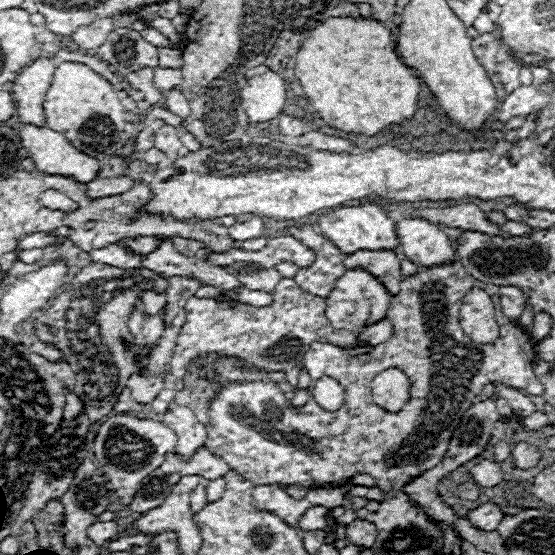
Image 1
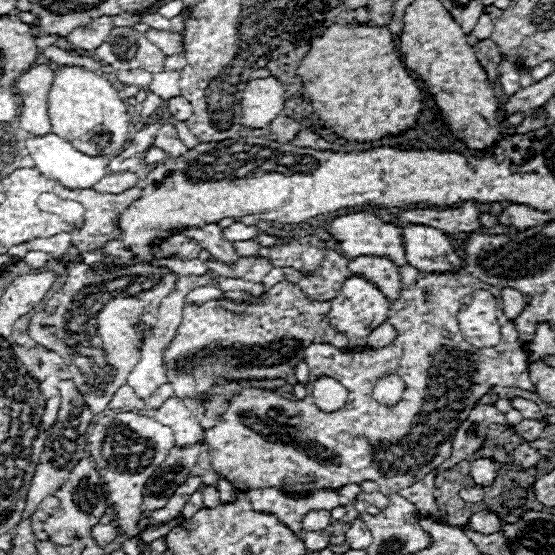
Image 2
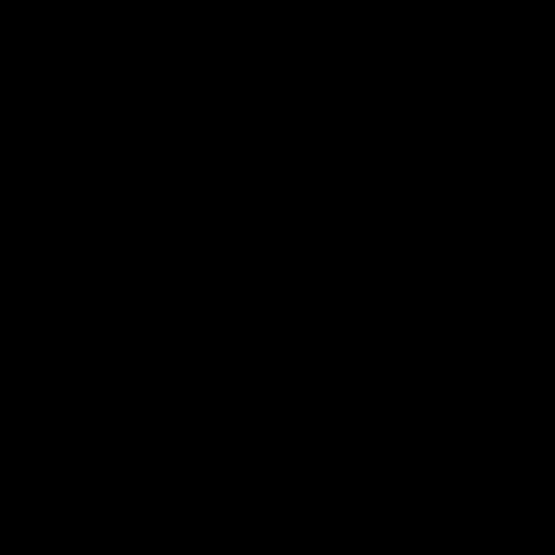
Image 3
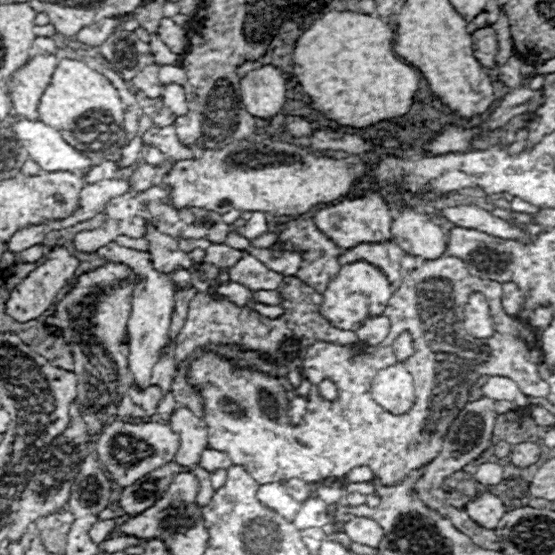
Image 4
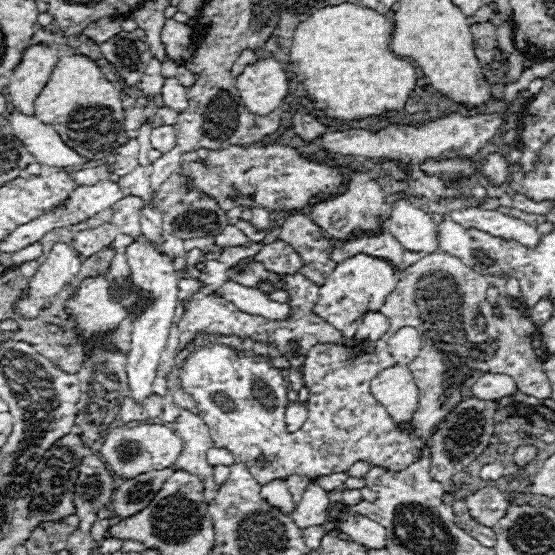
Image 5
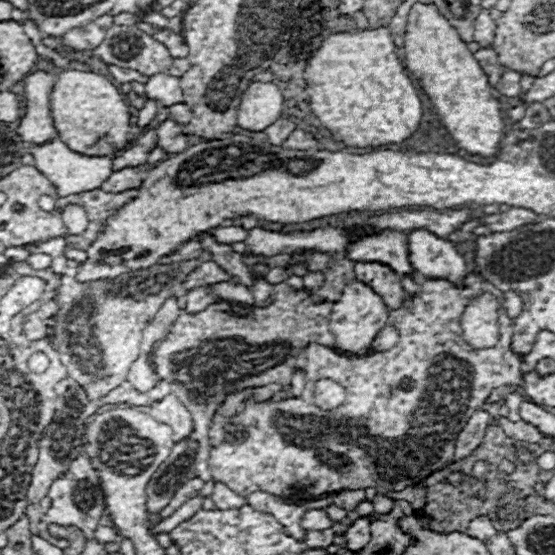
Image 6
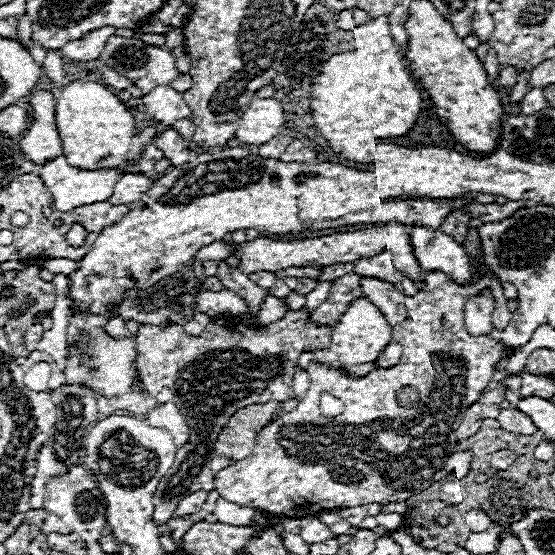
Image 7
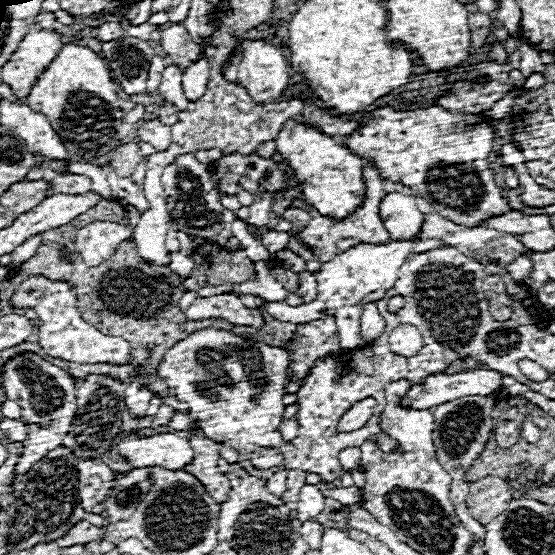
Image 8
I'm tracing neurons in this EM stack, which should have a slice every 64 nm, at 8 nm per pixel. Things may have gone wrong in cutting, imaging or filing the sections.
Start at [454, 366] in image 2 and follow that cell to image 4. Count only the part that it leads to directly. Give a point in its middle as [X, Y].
[247, 413]

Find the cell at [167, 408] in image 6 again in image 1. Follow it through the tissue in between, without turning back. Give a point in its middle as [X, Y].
[191, 434]

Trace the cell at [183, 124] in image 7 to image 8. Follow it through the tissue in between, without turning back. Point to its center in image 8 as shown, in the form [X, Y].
[171, 87]

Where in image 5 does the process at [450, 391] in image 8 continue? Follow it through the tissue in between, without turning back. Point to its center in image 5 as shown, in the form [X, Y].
[493, 387]

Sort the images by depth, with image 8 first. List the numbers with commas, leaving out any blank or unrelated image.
8, 5, 4, 1, 2, 6, 7

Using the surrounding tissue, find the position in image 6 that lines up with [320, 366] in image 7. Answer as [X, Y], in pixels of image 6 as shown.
[318, 355]

